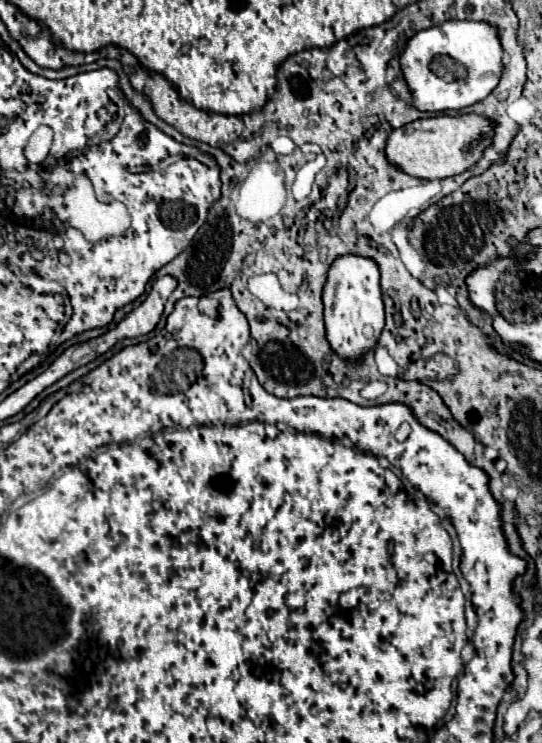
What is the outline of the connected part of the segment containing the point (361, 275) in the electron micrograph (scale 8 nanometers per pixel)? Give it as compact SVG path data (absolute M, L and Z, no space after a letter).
M358 254L338 256L328 270L322 300L324 300L326 338L332 350L350 360L362 358L362 354L376 344L384 328L384 304L380 292L378 264L372 258Z

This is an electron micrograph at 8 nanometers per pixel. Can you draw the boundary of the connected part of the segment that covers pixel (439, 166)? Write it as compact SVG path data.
M458 114L416 120L394 130L388 136L386 156L394 166L402 168L406 174L424 180L440 180L470 170L482 158L484 150L492 146L494 130L496 124L482 114Z

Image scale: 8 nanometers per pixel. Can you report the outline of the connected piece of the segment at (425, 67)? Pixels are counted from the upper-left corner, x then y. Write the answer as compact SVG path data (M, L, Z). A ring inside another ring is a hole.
M448 20L418 32L404 48L400 64L418 110L462 110L484 100L502 78L504 50L500 32L490 22Z

